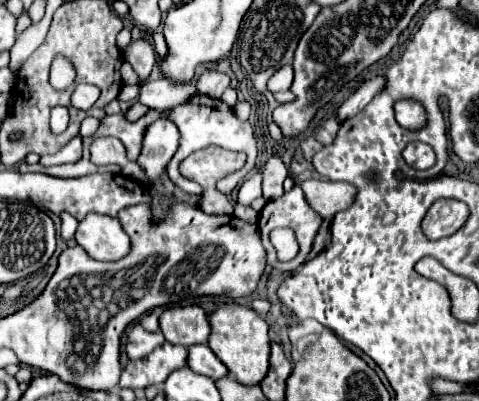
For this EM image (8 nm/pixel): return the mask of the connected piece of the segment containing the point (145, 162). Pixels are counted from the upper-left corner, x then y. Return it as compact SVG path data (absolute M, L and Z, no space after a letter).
M160 119L148 127L142 143L142 153L138 157L138 165L144 169L150 183L156 183L166 171L168 161L174 157L178 149L180 133L176 125L168 119Z

